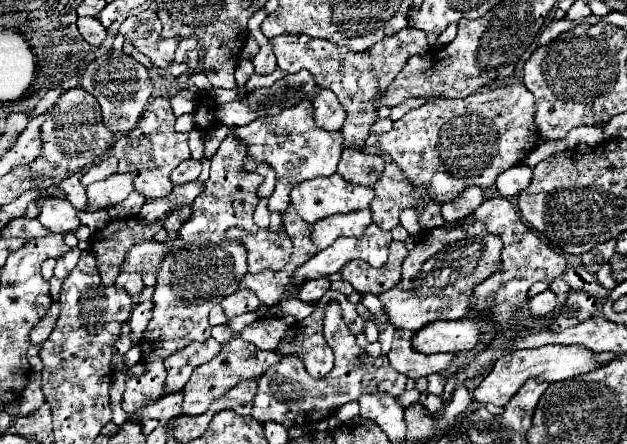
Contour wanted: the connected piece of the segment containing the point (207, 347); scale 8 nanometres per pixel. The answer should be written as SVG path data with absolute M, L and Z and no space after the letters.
M210 337L202 343L192 341L182 351L166 357L164 367L166 367L168 375L166 375L166 383L164 383L164 395L180 391L186 385L186 381L190 379L192 371L198 365L202 365L202 363L210 361L212 357L216 357L218 351L220 351L220 343Z

